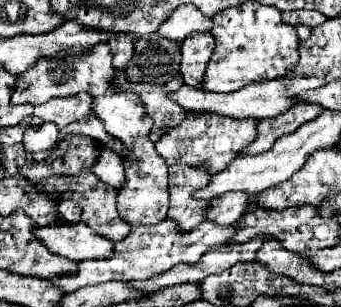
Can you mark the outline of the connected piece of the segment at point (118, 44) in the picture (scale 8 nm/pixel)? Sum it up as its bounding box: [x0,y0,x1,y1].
[108,34,134,70]

